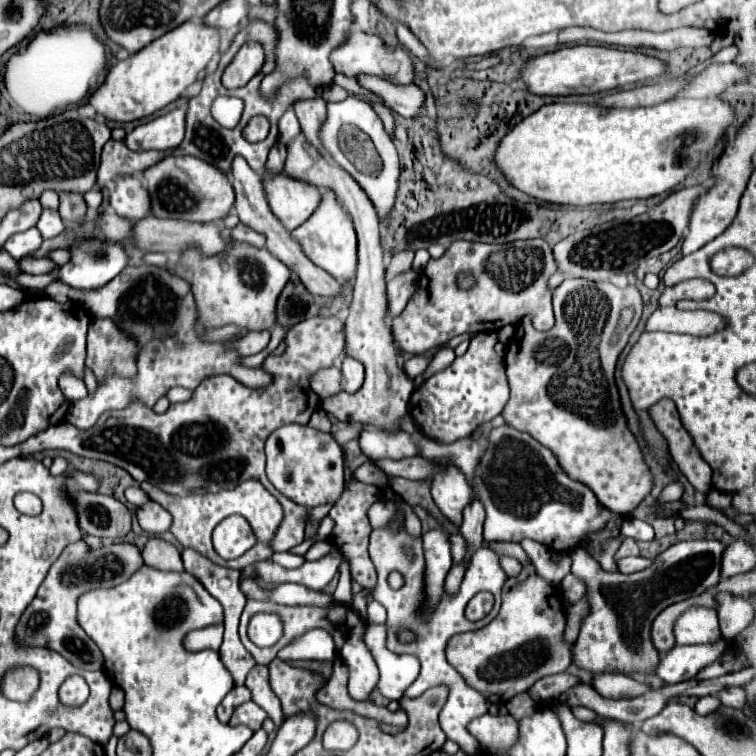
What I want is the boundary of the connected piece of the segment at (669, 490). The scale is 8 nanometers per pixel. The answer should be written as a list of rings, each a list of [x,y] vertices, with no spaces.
[[[671,482],[669,486],[665,486],[665,490],[661,492],[661,502],[671,502],[671,500],[679,500],[683,496],[683,484],[681,482]]]

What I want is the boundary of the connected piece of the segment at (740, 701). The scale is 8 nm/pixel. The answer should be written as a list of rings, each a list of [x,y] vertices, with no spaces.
[[[727,688],[727,690],[717,692],[717,696],[721,698],[721,704],[725,706],[743,708],[747,704],[747,692],[743,688]]]

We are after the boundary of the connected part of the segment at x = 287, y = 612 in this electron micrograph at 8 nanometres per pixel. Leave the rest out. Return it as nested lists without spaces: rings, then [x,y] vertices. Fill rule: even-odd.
[[[247,600],[245,604],[245,610],[243,610],[243,616],[241,616],[241,624],[239,624],[239,636],[241,636],[241,642],[243,646],[253,654],[253,658],[257,660],[257,664],[269,664],[277,652],[291,644],[295,638],[303,636],[305,632],[309,630],[315,630],[315,628],[321,628],[321,630],[327,630],[333,640],[335,640],[335,650],[339,654],[339,658],[345,662],[345,666],[349,668],[349,694],[355,698],[355,700],[367,700],[369,694],[373,692],[376,684],[379,680],[379,671],[367,644],[365,644],[365,632],[367,632],[367,622],[355,614],[355,610],[351,606],[345,606],[345,604],[329,604],[325,608],[321,606],[283,606],[283,604],[277,604],[277,602],[271,602],[271,600],[263,600],[263,602],[257,602],[257,600]],[[251,610],[273,610],[275,614],[279,614],[283,620],[285,620],[285,634],[281,636],[281,640],[275,644],[275,646],[269,646],[269,648],[257,648],[257,646],[251,646],[251,640],[247,638],[247,624],[249,624],[249,618],[251,618]]]

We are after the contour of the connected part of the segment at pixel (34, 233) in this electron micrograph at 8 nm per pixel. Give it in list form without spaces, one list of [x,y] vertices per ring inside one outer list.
[[[29,228],[21,234],[13,234],[7,242],[5,242],[5,250],[15,258],[15,260],[21,260],[25,256],[31,256],[35,254],[39,248],[41,248],[41,234],[37,228]]]

